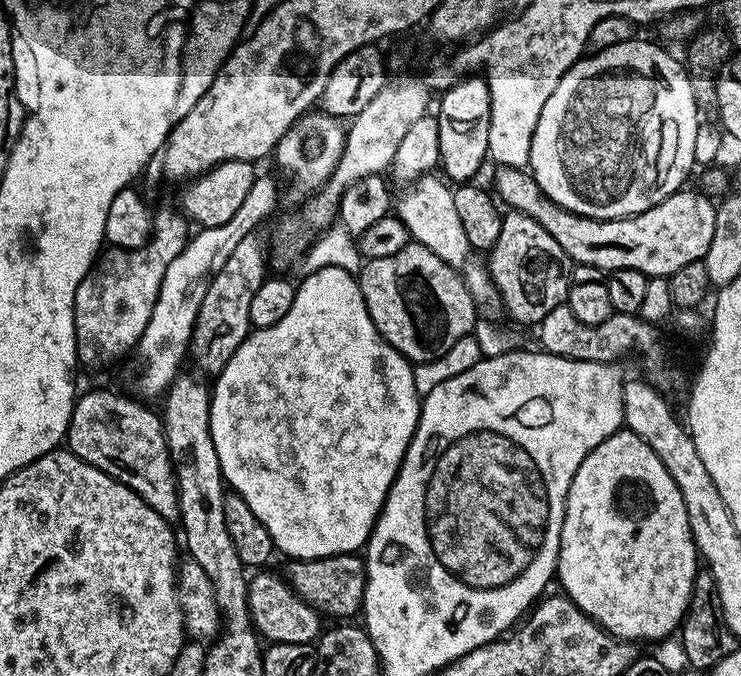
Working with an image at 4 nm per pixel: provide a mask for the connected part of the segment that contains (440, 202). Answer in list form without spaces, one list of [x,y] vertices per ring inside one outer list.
[[[425,174],[411,181],[405,188],[408,189],[395,201],[394,212],[406,226],[409,237],[415,243],[426,246],[426,250],[438,254],[438,258],[442,258],[446,266],[459,272],[472,296],[491,297],[495,293],[495,288],[491,278],[488,277],[485,261],[481,259],[476,249],[470,246],[466,238],[466,230],[458,218],[457,208],[454,207],[453,189],[436,174]]]

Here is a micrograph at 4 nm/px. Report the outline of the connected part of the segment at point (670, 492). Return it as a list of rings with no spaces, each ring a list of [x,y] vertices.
[[[621,430],[614,434],[610,434],[610,438],[603,440],[600,445],[584,459],[582,466],[578,466],[578,474],[574,474],[572,485],[568,491],[568,500],[564,504],[564,521],[562,522],[562,534],[560,535],[560,553],[556,559],[556,576],[558,577],[558,584],[560,580],[561,586],[564,587],[561,588],[563,595],[569,596],[569,598],[572,599],[572,601],[574,601],[574,603],[579,606],[579,608],[582,609],[582,611],[584,611],[584,613],[586,613],[595,624],[600,624],[606,629],[606,631],[608,631],[608,633],[610,633],[610,635],[616,636],[620,640],[630,640],[633,642],[641,642],[640,640],[660,640],[663,636],[670,635],[672,631],[673,635],[673,633],[675,633],[684,623],[684,616],[688,613],[688,603],[692,597],[694,578],[698,571],[698,565],[696,565],[696,562],[698,564],[698,551],[696,549],[695,540],[691,534],[690,518],[687,517],[686,502],[683,501],[682,490],[675,485],[674,478],[668,473],[666,466],[662,464],[658,455],[654,454],[654,450],[652,450],[650,446],[638,436],[638,434],[629,430]]]

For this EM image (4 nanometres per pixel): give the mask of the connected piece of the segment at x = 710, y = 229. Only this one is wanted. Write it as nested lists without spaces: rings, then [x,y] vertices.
[[[698,190],[688,191],[678,191],[637,216],[623,216],[620,220],[595,220],[589,216],[579,217],[579,263],[601,268],[605,274],[623,268],[642,270],[651,278],[654,276],[672,276],[674,270],[682,270],[682,266],[686,266],[690,262],[703,260],[704,255],[710,250],[710,242],[714,238],[717,205]]]

